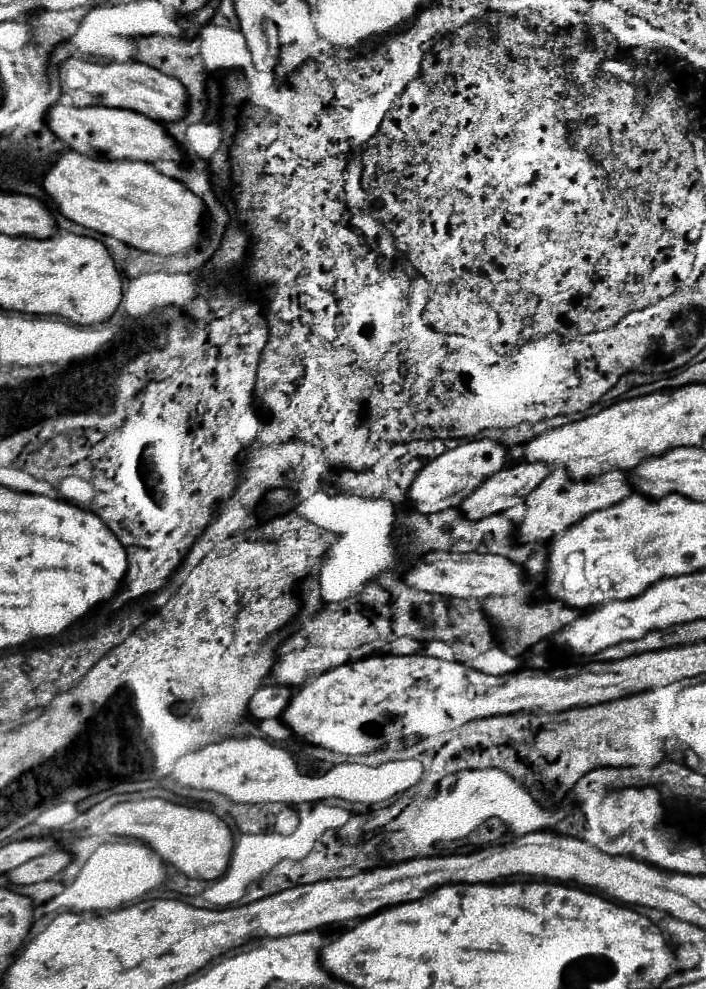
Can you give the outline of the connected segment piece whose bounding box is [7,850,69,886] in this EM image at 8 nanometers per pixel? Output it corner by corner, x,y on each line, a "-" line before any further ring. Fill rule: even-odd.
55,850
51,854
43,854
23,862
21,866
7,872
7,880
15,886
31,886
43,880
51,880
57,876
69,862
69,856
63,850

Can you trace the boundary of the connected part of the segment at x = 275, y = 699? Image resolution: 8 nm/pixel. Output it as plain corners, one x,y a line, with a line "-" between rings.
263,684
247,702
247,714
257,722
267,720
267,718
277,718
279,712
283,710
287,698
289,698
287,688

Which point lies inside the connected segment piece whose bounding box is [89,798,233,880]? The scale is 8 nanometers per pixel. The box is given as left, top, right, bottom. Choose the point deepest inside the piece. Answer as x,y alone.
196,842

